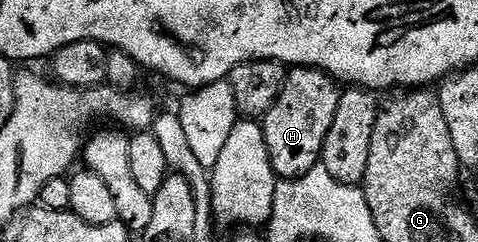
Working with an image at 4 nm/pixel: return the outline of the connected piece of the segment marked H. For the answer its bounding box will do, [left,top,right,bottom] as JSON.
[262,67,340,180]

